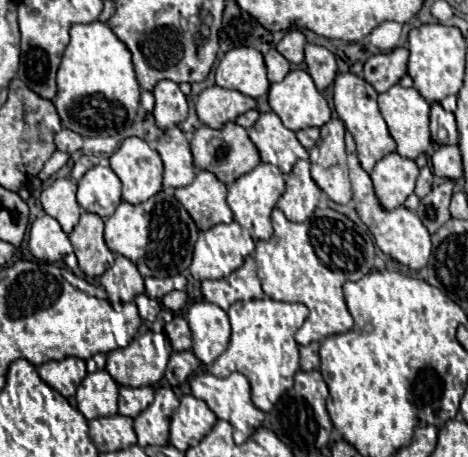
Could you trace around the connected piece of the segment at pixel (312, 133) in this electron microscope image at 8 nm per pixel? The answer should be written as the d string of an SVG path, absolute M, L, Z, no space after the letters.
M304 128L304 130L298 130L296 136L298 136L300 144L302 144L306 150L310 150L310 148L316 144L316 140L318 140L320 130L318 130L318 128Z

